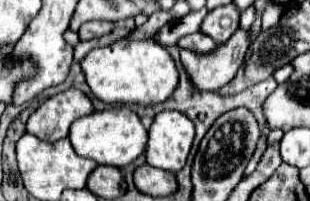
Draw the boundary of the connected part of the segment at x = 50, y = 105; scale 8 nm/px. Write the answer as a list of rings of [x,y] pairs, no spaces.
[[[68,89],[62,91],[50,99],[46,99],[30,117],[26,123],[26,131],[36,135],[42,141],[58,141],[68,137],[68,129],[74,119],[84,117],[92,113],[90,99],[78,91]]]

